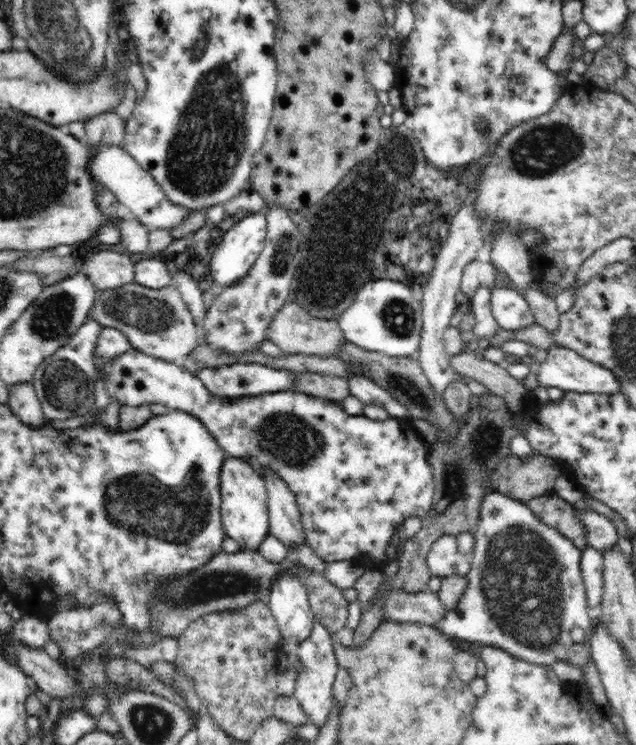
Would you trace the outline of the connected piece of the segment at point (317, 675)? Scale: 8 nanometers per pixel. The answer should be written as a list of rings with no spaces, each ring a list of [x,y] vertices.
[[[316,624],[310,636],[294,647],[298,660],[301,661],[302,671],[298,673],[293,694],[300,703],[307,720],[318,728],[328,722],[330,709],[335,705],[333,684],[336,673],[339,671],[338,658],[335,657],[331,633],[322,624]]]

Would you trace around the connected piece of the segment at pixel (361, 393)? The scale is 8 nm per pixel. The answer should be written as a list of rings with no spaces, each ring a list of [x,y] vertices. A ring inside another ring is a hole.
[[[363,375],[347,377],[350,393],[365,404],[374,404],[383,407],[392,419],[411,418],[409,411],[393,398],[386,390],[380,389],[372,378],[368,379]]]

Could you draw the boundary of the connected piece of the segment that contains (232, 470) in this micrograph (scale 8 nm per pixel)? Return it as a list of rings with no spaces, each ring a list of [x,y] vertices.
[[[226,455],[220,471],[220,494],[221,520],[225,535],[236,541],[242,550],[258,550],[260,543],[269,536],[265,480],[246,461]]]

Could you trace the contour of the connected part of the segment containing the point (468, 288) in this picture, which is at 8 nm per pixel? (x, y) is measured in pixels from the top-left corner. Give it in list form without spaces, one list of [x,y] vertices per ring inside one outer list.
[[[474,259],[472,262],[469,262],[463,270],[463,275],[461,276],[461,285],[460,285],[460,293],[461,293],[461,300],[465,301],[468,304],[468,312],[469,313],[473,313],[472,311],[472,296],[475,292],[475,290],[481,286],[487,286],[489,288],[492,287],[512,287],[514,289],[516,289],[516,291],[519,292],[519,290],[517,290],[517,288],[515,288],[515,286],[513,286],[513,284],[511,284],[511,280],[507,277],[506,274],[499,274],[499,267],[494,266],[491,262],[480,262],[476,259]]]

